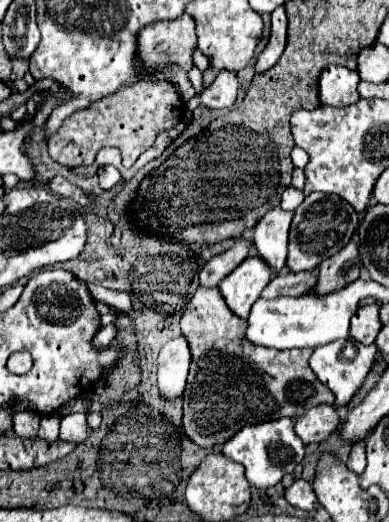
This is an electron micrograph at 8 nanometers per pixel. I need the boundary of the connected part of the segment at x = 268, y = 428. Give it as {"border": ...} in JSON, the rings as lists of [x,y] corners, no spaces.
{"border":[[[277,419],[259,425],[245,425],[233,439],[221,445],[225,457],[241,463],[245,467],[245,475],[251,485],[255,487],[273,487],[277,485],[283,475],[293,473],[293,469],[305,457],[305,445],[293,431],[293,419]]]}

